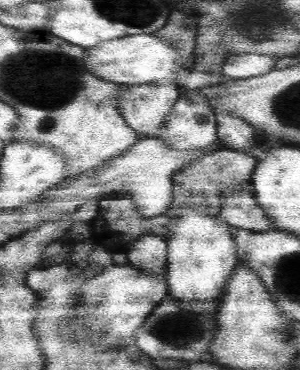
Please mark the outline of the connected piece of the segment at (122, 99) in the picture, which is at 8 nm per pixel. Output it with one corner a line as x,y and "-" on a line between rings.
169,82
118,84
116,107
140,137
156,137
168,112
172,112
179,99
178,90
178,85

